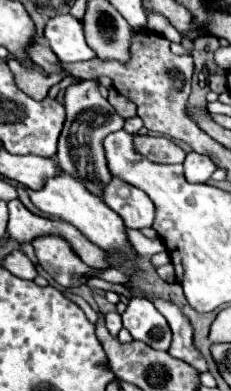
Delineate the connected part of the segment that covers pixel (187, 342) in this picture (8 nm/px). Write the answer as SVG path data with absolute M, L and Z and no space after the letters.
M156 296L150 300L162 312L162 316L168 320L168 324L172 328L172 346L168 352L174 358L180 358L180 360L188 362L190 366L194 366L198 372L204 372L206 362L204 362L202 354L192 344L192 326L188 322L188 318L172 302L166 302L166 300L156 298Z

